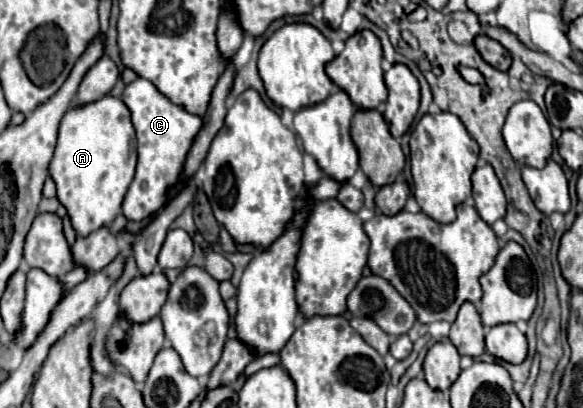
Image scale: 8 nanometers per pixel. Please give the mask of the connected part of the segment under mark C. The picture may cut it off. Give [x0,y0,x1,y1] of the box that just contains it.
[121,78,203,220]

